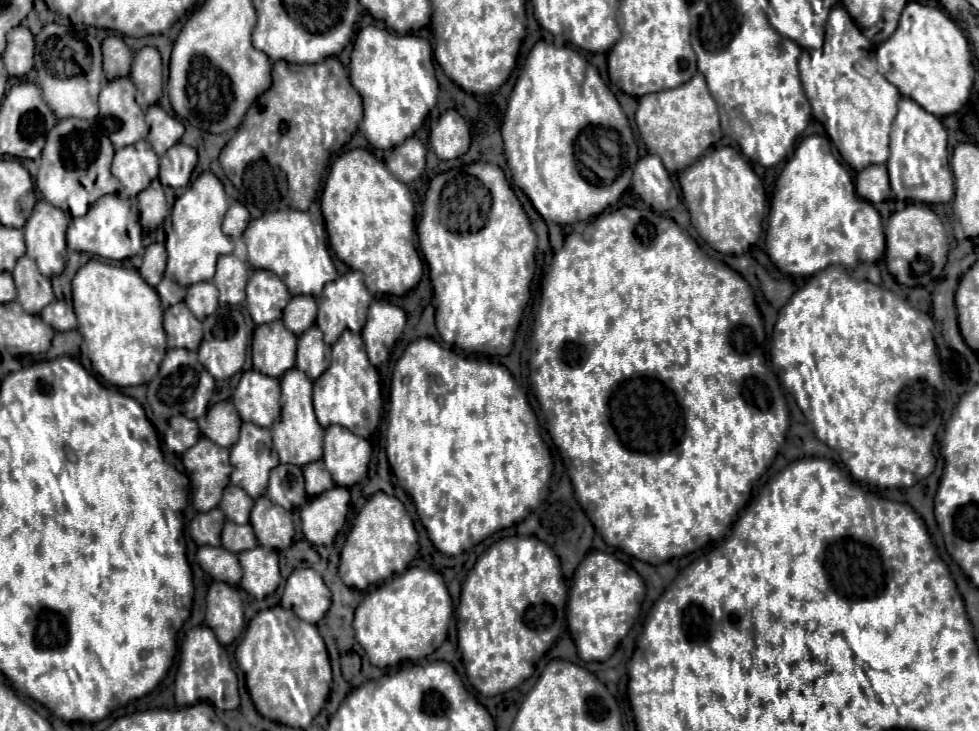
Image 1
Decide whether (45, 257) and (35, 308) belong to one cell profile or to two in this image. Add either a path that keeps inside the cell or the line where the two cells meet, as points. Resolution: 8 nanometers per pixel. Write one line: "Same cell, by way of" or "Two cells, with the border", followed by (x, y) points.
Two cells, with the border (25, 255), (28, 256), (28, 258), (32, 258), (32, 260), (36, 261), (37, 267), (40, 269), (41, 273), (44, 273), (44, 276), (51, 278)

